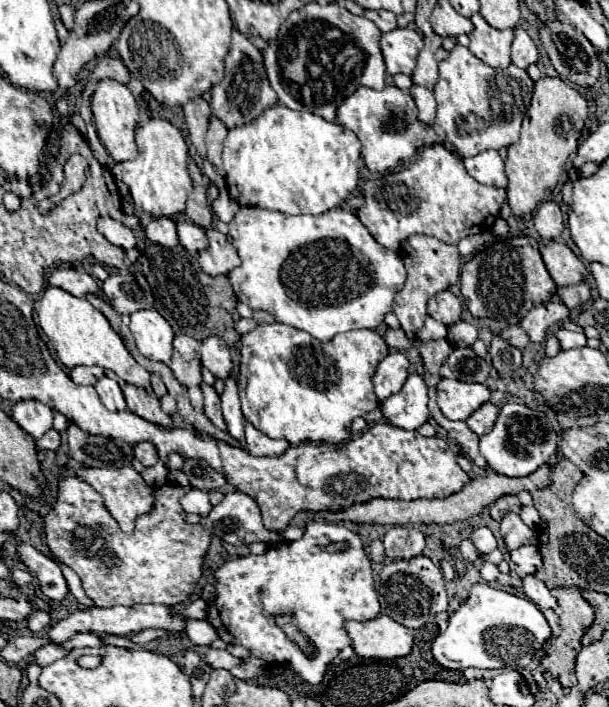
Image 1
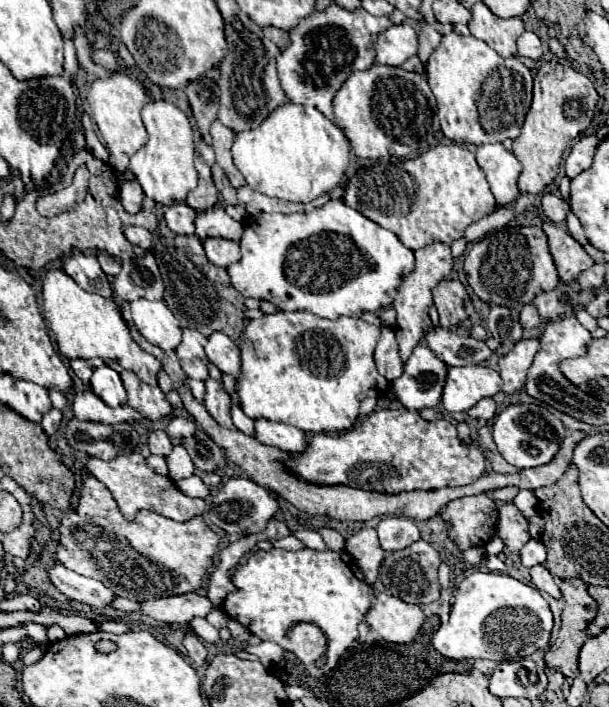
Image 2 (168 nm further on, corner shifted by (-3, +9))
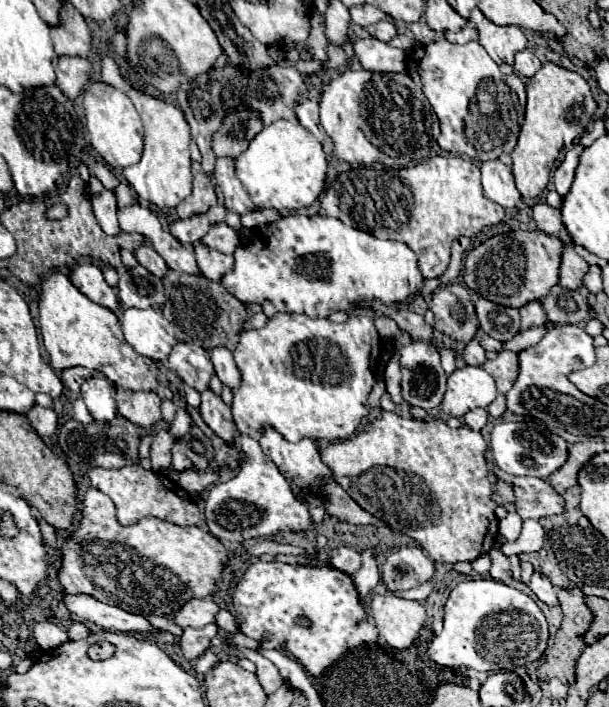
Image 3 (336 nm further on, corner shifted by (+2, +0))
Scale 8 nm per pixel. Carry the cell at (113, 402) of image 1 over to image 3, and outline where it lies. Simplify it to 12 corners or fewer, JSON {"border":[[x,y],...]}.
{"border":[[108,379],[82,383],[82,399],[98,423],[116,417]]}

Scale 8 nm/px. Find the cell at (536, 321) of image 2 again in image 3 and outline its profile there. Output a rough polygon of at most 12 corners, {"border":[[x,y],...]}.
{"border":[[540,301],[520,309],[522,329],[546,323],[546,311]]}

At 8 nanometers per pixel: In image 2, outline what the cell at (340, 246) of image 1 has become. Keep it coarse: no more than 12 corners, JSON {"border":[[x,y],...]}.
{"border":[[329,200],[243,224],[245,298],[327,320],[391,306],[413,250]]}

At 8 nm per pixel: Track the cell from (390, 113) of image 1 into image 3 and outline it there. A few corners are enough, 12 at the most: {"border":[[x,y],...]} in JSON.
{"border":[[348,69],[320,95],[346,163],[402,169],[438,117],[406,73]]}

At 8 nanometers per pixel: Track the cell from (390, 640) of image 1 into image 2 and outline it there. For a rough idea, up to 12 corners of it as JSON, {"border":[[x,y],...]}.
{"border":[[389,594],[375,596],[367,626],[385,642],[411,644],[425,614]]}

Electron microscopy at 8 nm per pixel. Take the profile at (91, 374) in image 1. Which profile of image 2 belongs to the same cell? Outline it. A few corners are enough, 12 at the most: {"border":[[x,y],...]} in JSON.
{"border":[[101,358],[71,360],[75,376],[89,382],[95,368],[103,366]]}

